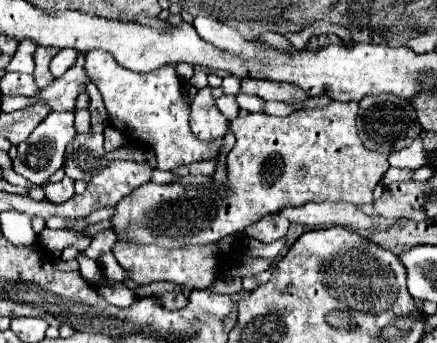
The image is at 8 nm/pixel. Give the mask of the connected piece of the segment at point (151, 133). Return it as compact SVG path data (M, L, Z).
M102 50L86 54L86 74L102 94L110 124L118 128L132 148L148 148L156 154L156 166L170 170L180 164L212 160L222 152L224 140L204 142L190 130L190 106L184 102L182 82L174 66L164 66L148 74L136 74L122 68L114 56Z

